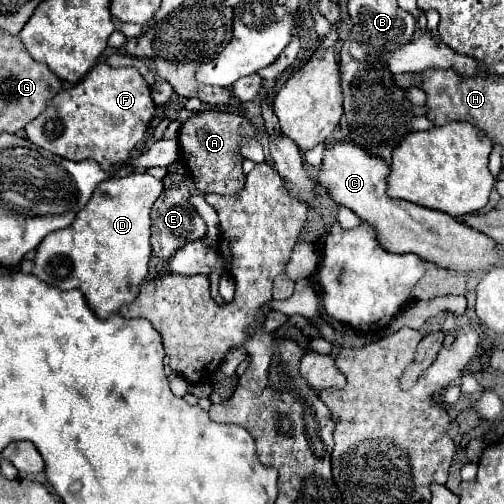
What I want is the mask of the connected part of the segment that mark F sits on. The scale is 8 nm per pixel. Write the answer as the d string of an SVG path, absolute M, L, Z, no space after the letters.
M97 63L77 85L59 91L45 107L45 111L25 125L27 139L35 145L65 157L69 161L83 161L93 159L101 165L101 169L109 171L113 165L119 165L129 159L131 149L145 137L149 123L157 115L157 105L151 99L149 85L139 75L135 67L109 67L107 63Z

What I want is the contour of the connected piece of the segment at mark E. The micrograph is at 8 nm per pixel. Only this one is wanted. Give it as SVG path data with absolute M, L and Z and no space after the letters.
M171 183L165 187L165 191L159 195L159 199L153 205L151 211L151 251L155 257L169 261L173 257L173 251L179 251L185 243L197 241L207 233L207 225L203 217L197 213L197 209L191 205L191 191L183 183Z

